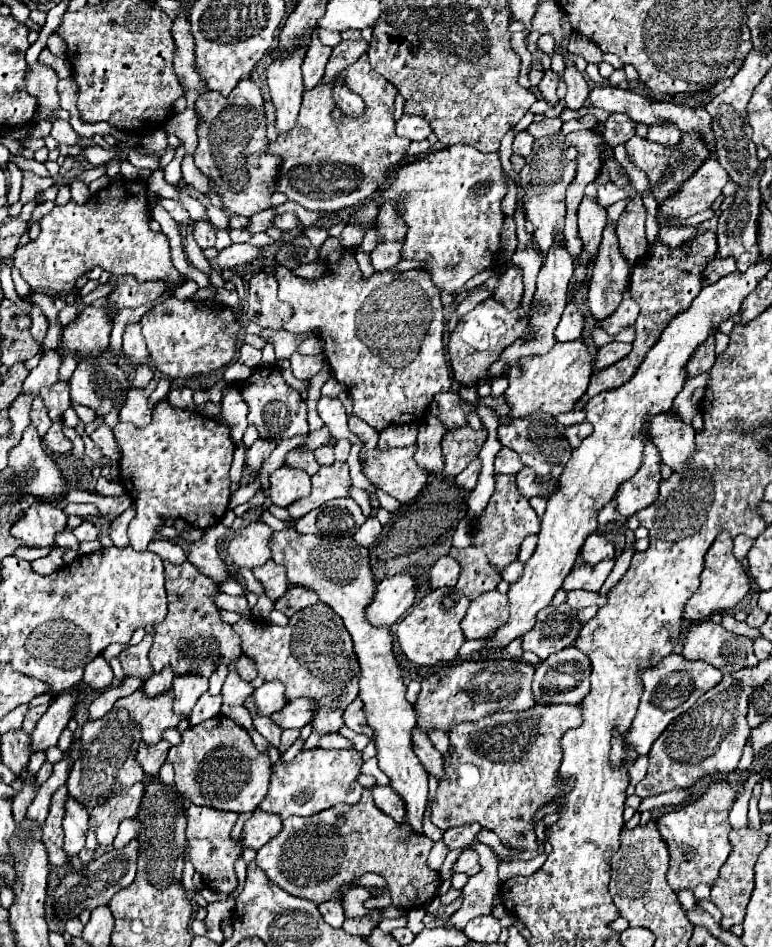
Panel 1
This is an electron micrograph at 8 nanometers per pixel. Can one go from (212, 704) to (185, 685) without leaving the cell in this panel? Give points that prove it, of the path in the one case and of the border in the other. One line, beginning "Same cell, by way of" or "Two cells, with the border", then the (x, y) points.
Two cells, with the border (187, 718), (189, 717), (189, 714), (193, 711), (194, 705), (197, 704), (197, 702), (199, 701), (199, 698), (201, 698), (201, 696), (208, 691)

